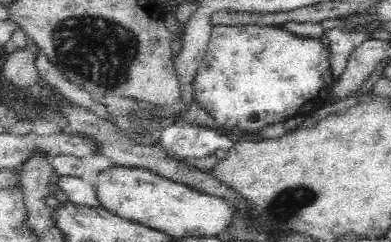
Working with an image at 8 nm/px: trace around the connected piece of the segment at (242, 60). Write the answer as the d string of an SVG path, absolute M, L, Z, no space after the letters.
M258 25L214 26L202 65L194 79L195 101L215 123L236 133L256 133L272 123L307 116L330 102L335 79L325 46L314 38L292 34L284 27Z

